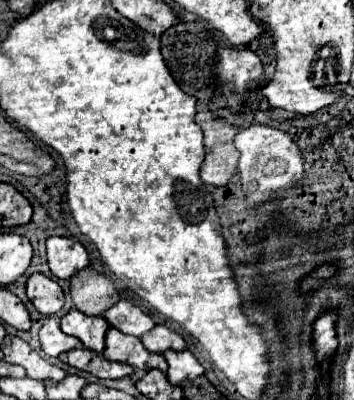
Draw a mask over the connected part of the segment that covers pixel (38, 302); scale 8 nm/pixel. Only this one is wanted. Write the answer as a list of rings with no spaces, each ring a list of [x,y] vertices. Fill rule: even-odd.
[[[32,274],[26,282],[26,296],[40,314],[56,314],[64,306],[60,284],[44,274]]]

